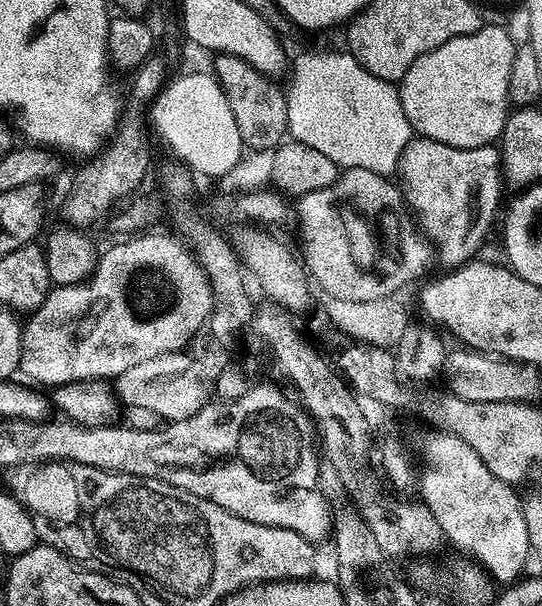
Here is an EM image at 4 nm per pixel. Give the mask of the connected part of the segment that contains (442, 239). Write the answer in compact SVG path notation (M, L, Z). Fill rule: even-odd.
M412 137L400 153L396 179L421 234L432 244L436 263L446 267L442 269L457 269L471 262L494 223L502 199L504 176L499 148L460 149Z

